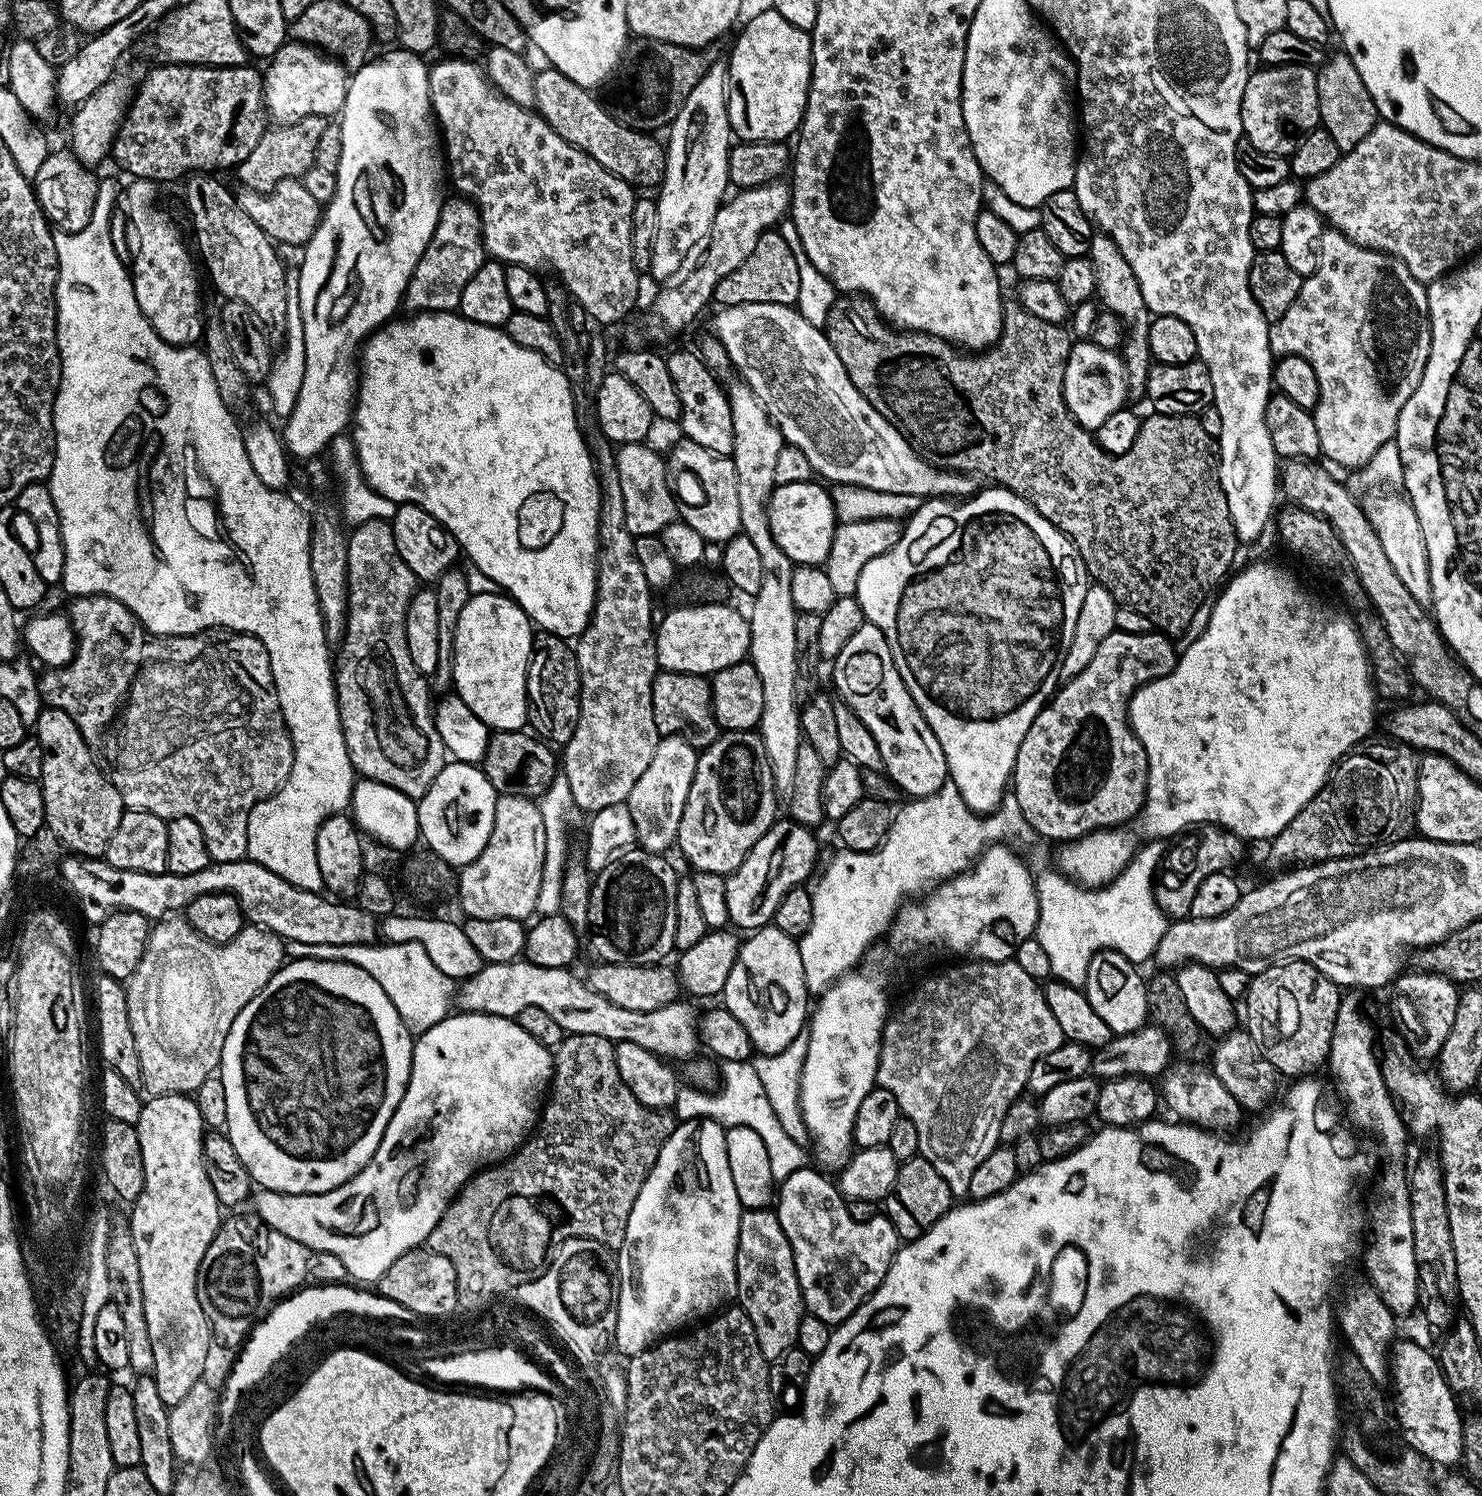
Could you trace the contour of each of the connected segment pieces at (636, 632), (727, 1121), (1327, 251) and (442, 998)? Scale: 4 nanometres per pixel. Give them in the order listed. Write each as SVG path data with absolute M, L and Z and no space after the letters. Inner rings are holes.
M602 434L591 437L590 451L600 481L600 517L598 538L600 546L596 558L596 605L592 607L592 621L587 630L575 641L574 651L580 667L580 713L578 726L568 744L562 748L562 773L570 782L570 793L577 809L591 814L606 810L606 806L623 804L628 799L634 782L642 778L661 734L654 726L652 709L652 683L658 667L655 656L654 618L652 620L652 595L654 589L646 580L646 573L635 554L636 537L626 526L626 498L622 494L622 478L616 465L617 449Z
M723 1061L720 1066L719 1088L720 1090L711 1092L695 1086L682 1086L672 1107L676 1118L682 1122L708 1119L719 1122L725 1129L744 1126L756 1130L766 1146L770 1169L776 1182L785 1180L794 1171L807 1165L805 1147L788 1137L786 1130L779 1125L778 1118L767 1100L766 1090L763 1089L758 1072L754 1070L751 1061Z
M1325 227L1322 238L1320 239L1318 251L1320 253L1318 266L1314 270L1314 274L1304 277L1304 285L1298 290L1298 298L1294 298L1290 310L1286 310L1286 314L1282 314L1282 318L1271 321L1268 330L1268 345L1270 346L1273 357L1276 358L1282 356L1301 356L1302 358L1320 356L1320 358L1324 358L1324 376L1328 374L1328 382L1324 380L1324 384L1328 384L1328 392L1324 392L1324 394L1326 394L1326 398L1324 398L1324 408L1328 408L1328 424L1320 424L1318 426L1320 451L1325 461L1333 460L1334 463L1341 464L1342 467L1346 468L1345 470L1355 470L1368 464L1383 443L1390 442L1394 439L1396 427L1398 426L1398 414L1402 414L1402 400L1408 400L1410 398L1408 388L1410 388L1410 386L1415 386L1416 388L1422 378L1422 374L1426 370L1426 362L1430 354L1430 346L1432 345L1432 326L1428 323L1428 290L1418 278L1414 278L1414 274L1410 274L1410 270L1406 270L1406 266L1399 258L1386 254L1385 252L1379 252L1373 248L1358 246L1350 238L1342 235L1336 228ZM1344 302L1346 302L1346 304L1360 304L1360 302L1364 302L1364 308L1370 312L1372 330L1376 332L1378 338L1364 338L1364 336L1362 336L1362 340L1360 340L1362 344L1356 344L1356 348L1354 348L1352 342L1356 340L1356 336L1352 336L1352 338L1350 338L1350 336L1328 336L1328 322L1330 322L1330 320L1328 320L1328 318L1330 318L1328 314L1332 314L1332 312L1328 312L1328 306L1340 306L1340 304L1344 304ZM1374 356L1416 356L1416 358L1414 358L1414 364L1412 364L1412 372L1410 372L1410 382L1406 382L1406 384L1398 390L1398 394L1388 396L1388 394L1384 394L1382 388L1378 388L1380 382L1376 382L1376 374L1374 374L1374 368L1372 368L1372 364L1370 364Z
M402 942L390 944L355 944L354 946L330 946L329 944L294 944L289 943L287 955L292 958L309 960L341 960L347 964L358 966L386 990L386 998L394 1002L394 1010L402 1018L402 1022L413 1033L419 1034L430 1030L438 1022L446 1019L454 1008L454 984L439 968L437 961L419 942Z

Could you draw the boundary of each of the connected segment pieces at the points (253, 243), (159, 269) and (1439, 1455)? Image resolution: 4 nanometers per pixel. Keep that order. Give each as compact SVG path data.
M192 174L183 181L184 204L192 215L196 244L200 247L202 268L208 271L212 284L224 300L237 300L246 306L266 329L273 345L283 345L287 330L286 266L280 261L277 245L238 206L233 189L228 189L212 174Z
M139 178L131 183L126 188L126 215L134 241L130 275L136 301L150 326L167 344L195 345L204 334L204 320L200 316L200 280L196 277L197 261L194 256L192 261L179 230L168 221L167 214L156 208L157 185Z
M1397 1339L1390 1349L1390 1384L1396 1387L1396 1400L1394 1396L1394 1411L1396 1422L1401 1429L1405 1428L1404 1436L1407 1447L1415 1448L1425 1460L1436 1464L1461 1463L1464 1447L1462 1446L1462 1419L1461 1405L1452 1395L1450 1386L1440 1369L1440 1361L1435 1355L1432 1356L1420 1344L1412 1340Z

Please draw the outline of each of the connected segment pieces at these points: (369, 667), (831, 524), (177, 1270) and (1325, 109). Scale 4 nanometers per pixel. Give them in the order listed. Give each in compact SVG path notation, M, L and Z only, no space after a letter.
M387 519L385 520L374 520L368 522L362 522L361 525L353 527L350 535L348 536L348 613L346 614L346 630L344 631L344 639L340 641L338 645L338 651L340 651L340 657L337 655L334 660L334 675L336 677L336 701L338 702L338 710L340 711L340 721L342 722L342 730L344 731L344 737L346 738L346 750L350 754L350 762L352 763L353 773L357 777L365 780L373 780L374 782L382 782L386 786L390 786L394 790L398 790L402 794L406 794L411 800L420 801L421 798L426 794L426 790L430 790L432 780L438 773L440 773L442 765L446 760L446 753L444 751L444 743L442 738L438 734L436 729L436 722L434 719L433 709L430 707L430 700L428 704L428 688L430 692L430 684L426 681L425 673L418 670L418 666L414 666L414 658L410 658L410 646L406 646L406 610L410 606L412 601L412 595L418 590L418 581L416 575L410 570L410 566L406 566L406 562L402 562L402 554L398 554L398 546L394 542L394 530L392 529L391 523Z
M806 481L777 484L768 499L768 521L770 534L774 534L774 542L782 546L782 554L790 558L793 565L823 565L830 554L838 525L836 511L832 505L831 491L823 483L814 484Z
M166 1094L165 1096L154 1096L145 1099L144 1109L135 1126L138 1130L138 1138L142 1142L142 1158L144 1159L144 1169L146 1170L146 1182L144 1183L142 1194L131 1205L130 1227L134 1238L134 1250L138 1250L138 1270L142 1274L142 1299L146 1306L146 1326L150 1326L150 1347L154 1350L154 1366L150 1374L158 1386L158 1398L162 1398L162 1402L166 1402L168 1408L173 1408L178 1406L178 1402L182 1402L182 1398L186 1398L186 1393L190 1391L190 1386L194 1386L194 1382L198 1382L205 1375L204 1367L208 1364L208 1351L214 1348L212 1328L208 1325L208 1319L202 1310L202 1302L198 1302L196 1279L198 1278L202 1258L222 1223L222 1209L218 1198L214 1198L214 1186L210 1186L208 1166L204 1163L204 1155L202 1154L206 1125L195 1099L191 1095Z
M1336 50L1316 69L1316 85L1320 124L1328 131L1330 138L1334 138L1341 153L1354 150L1354 146L1358 146L1358 142L1362 142L1362 138L1366 138L1366 134L1370 134L1378 122L1374 98L1370 98L1370 90L1366 90L1366 82L1362 82L1358 66L1354 66L1343 50Z

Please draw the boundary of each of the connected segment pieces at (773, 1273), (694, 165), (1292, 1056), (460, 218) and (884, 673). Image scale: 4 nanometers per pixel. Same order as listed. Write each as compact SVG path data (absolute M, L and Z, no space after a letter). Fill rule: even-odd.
M771 1207L741 1211L736 1251L736 1295L739 1307L754 1322L758 1346L767 1360L774 1361L796 1347L798 1322L806 1315L802 1290L794 1266L794 1254Z
M723 59L715 60L710 70L702 74L698 86L694 86L686 102L682 102L682 110L678 110L678 118L672 120L666 135L668 140L666 139L664 178L658 188L660 196L655 197L658 210L658 234L654 234L654 246L650 258L651 275L654 274L658 279L664 280L660 282L671 281L683 269L688 255L704 243L714 222L714 214L718 214L722 201L730 192L728 152L734 143L734 133L728 117L728 65Z
M1304 960L1272 964L1249 979L1246 1005L1252 1019L1250 1031L1281 1077L1303 1078L1315 1073L1315 1068L1325 1067L1341 999L1337 984Z
M461 196L445 199L441 203L438 226L411 275L402 301L407 311L449 312L455 311L461 302L466 282L474 278L488 258L481 237L480 212L472 201Z
M864 622L856 630L839 654L837 654L832 668L832 680L836 683L835 695L852 709L862 726L870 730L874 742L878 742L878 751L882 754L882 762L889 780L894 781L896 787L908 798L929 796L937 792L949 779L946 754L942 754L942 746L938 738L934 738L934 730L926 722L922 710L914 702L910 690L902 682L902 674L898 674L898 666L894 666L894 654L890 654L890 646L886 642L886 634L878 630L878 626Z

